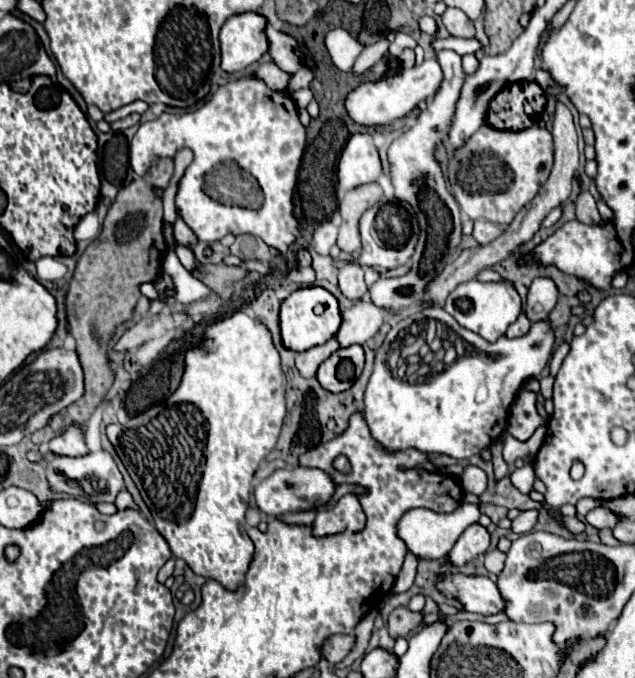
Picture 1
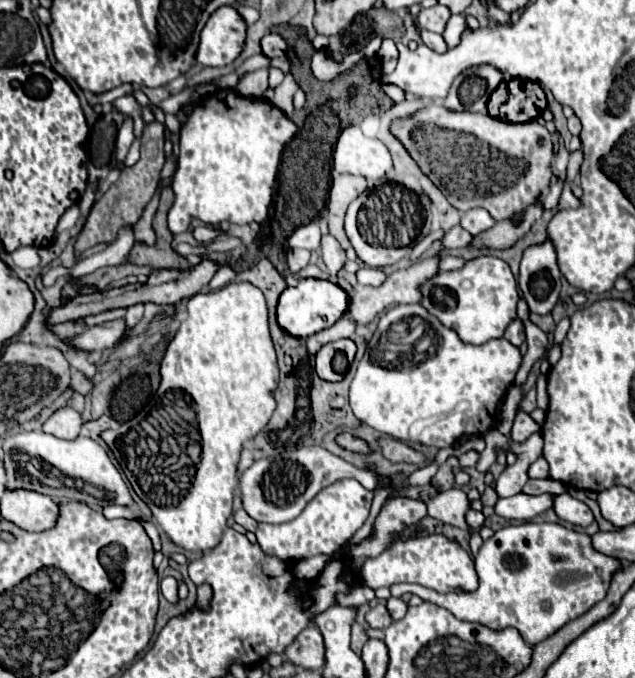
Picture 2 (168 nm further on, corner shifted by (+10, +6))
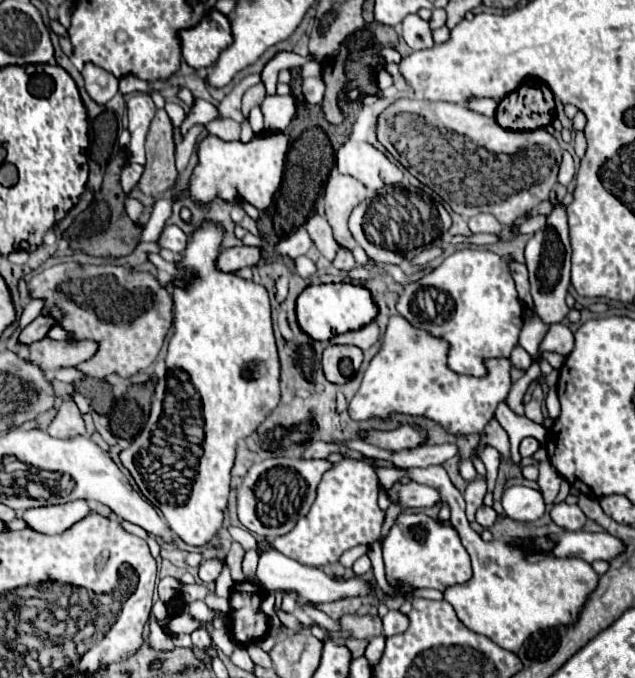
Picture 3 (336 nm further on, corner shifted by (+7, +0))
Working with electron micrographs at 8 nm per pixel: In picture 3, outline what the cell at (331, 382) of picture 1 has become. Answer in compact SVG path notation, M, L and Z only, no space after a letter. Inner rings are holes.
M327 346L323 352L323 372L325 372L325 378L333 384L345 384L347 382L347 378L339 370L339 362L343 358L341 348L343 346Z

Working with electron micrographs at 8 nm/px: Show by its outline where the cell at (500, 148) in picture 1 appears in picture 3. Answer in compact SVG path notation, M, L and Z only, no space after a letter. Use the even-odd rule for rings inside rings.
M399 98L387 106L377 118L377 140L391 152L391 156L401 162L421 184L437 192L455 214L471 218L479 212L493 214L501 224L509 226L519 216L549 198L551 188L557 182L557 170L561 164L561 146L545 130L513 132L501 128L495 118L477 114L465 106L453 102L429 102L429 100L409 100Z

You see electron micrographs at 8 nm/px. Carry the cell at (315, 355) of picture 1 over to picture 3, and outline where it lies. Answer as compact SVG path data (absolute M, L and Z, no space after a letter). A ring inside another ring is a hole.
M371 322L369 326L365 326L361 330L353 330L353 332L345 332L341 336L335 336L333 340L329 340L329 344L353 344L361 350L367 350L377 340L379 340L379 326L375 322Z

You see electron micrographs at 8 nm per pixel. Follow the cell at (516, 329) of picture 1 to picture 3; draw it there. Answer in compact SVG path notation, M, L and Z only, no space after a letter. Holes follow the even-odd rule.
M517 346L513 352L511 352L511 364L515 366L515 368L519 368L519 370L527 370L529 366L531 366L531 362L533 362L533 358L521 348L521 346Z

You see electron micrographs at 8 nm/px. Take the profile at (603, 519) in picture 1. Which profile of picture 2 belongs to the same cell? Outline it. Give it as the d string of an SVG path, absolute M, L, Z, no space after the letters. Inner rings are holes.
M570 494L556 496L554 510L562 520L576 524L576 526L590 526L594 522L594 514L590 512L590 508L584 502L572 498Z

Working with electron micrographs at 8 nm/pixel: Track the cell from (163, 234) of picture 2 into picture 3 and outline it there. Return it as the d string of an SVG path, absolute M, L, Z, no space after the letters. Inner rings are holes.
M119 152L105 168L105 176L103 176L103 186L95 196L95 202L89 204L79 216L73 218L73 234L71 234L71 226L63 232L63 236L69 240L69 248L75 252L85 252L91 256L125 256L129 252L133 252L133 248L137 246L139 240L139 226L133 224L125 212L123 200L125 200L125 192L119 184L119 176L121 176L121 168L127 162L125 152Z

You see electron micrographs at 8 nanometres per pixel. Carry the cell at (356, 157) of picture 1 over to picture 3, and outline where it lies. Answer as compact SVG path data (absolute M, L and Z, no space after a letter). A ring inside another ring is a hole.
M345 142L335 154L335 166L341 174L361 180L369 190L381 190L403 180L403 172L367 142Z

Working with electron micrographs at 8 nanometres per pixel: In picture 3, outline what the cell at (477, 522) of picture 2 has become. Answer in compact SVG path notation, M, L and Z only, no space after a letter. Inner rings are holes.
M481 506L481 508L477 510L477 522L479 522L483 528L493 526L495 520L497 520L497 512L495 512L491 506Z

